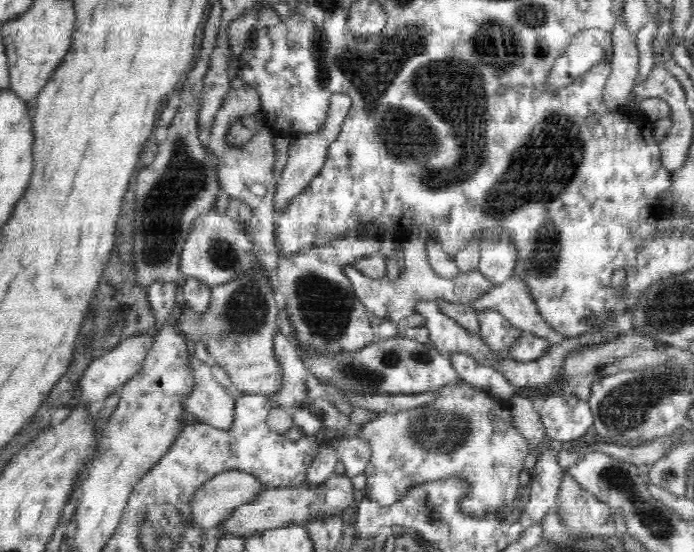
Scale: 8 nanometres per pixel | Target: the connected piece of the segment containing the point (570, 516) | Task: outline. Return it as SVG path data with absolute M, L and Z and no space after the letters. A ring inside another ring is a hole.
M567 472L560 484L560 516L578 536L614 536L616 525L608 505L600 502Z

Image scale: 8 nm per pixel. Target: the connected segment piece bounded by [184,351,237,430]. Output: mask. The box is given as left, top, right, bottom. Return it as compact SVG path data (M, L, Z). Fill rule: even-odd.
M194 351L194 394L189 394L184 405L189 406L193 421L206 423L217 429L230 429L237 415L236 399L228 395L212 375L211 365Z

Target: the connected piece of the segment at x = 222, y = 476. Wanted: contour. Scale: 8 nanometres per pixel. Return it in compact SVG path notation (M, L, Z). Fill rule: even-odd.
M224 471L202 484L190 497L194 528L212 528L228 520L242 505L250 504L266 490L264 481L244 471Z

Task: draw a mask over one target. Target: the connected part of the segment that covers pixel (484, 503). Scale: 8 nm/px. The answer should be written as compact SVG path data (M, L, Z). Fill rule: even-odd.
M461 383L457 386L444 385L436 389L433 401L427 406L408 408L395 414L377 414L358 432L358 436L370 445L371 452L370 462L364 472L366 486L362 494L367 494L370 499L382 506L390 506L400 501L406 491L417 484L459 478L466 480L470 487L468 496L460 504L464 514L480 517L515 504L522 487L518 476L524 470L524 460L530 450L528 439L515 425L515 416L510 408L512 406L511 401L494 399L473 385Z

